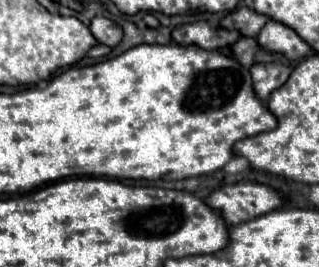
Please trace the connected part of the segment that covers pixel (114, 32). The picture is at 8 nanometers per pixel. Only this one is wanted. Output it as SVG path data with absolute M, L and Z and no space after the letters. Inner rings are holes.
M103 16L93 18L89 28L91 28L93 36L95 36L101 44L107 44L107 46L111 46L111 48L115 48L115 46L121 42L121 38L123 38L123 28L121 28L119 24L115 24L113 20L103 18Z

